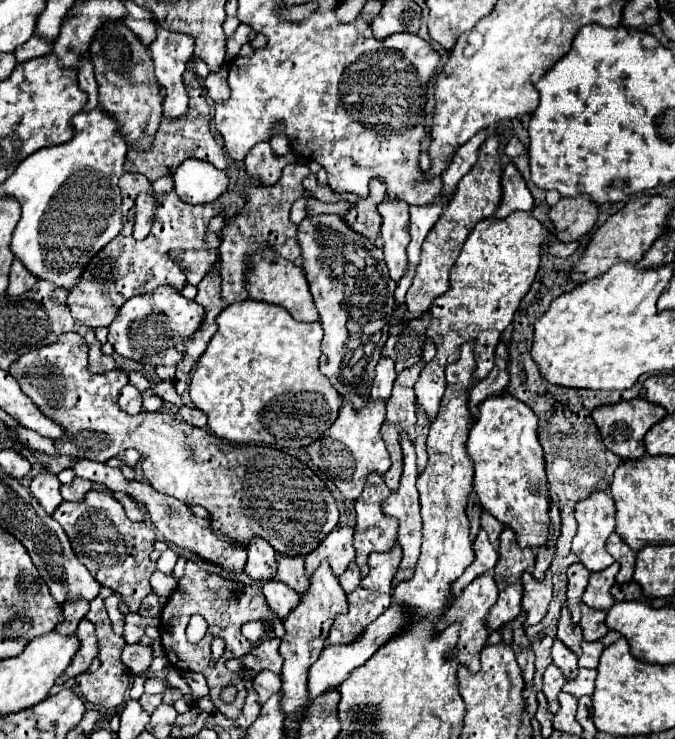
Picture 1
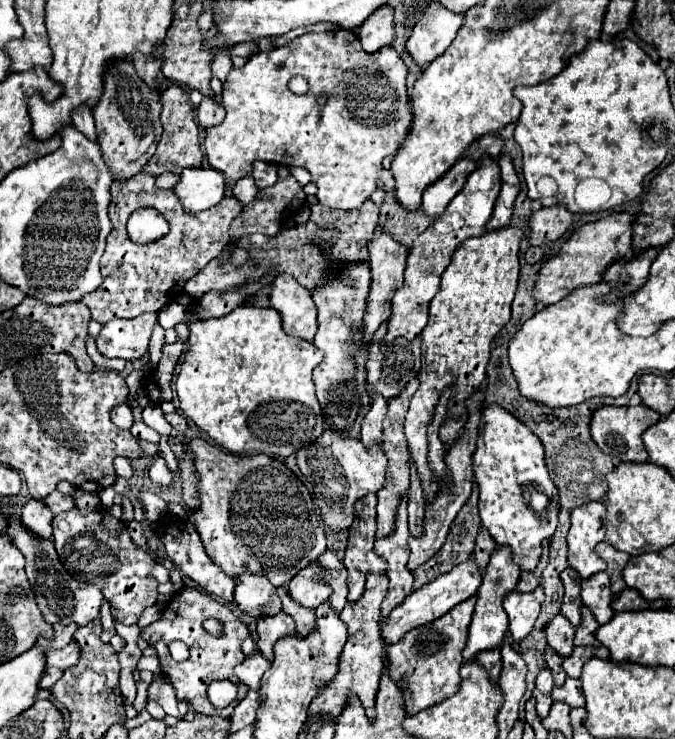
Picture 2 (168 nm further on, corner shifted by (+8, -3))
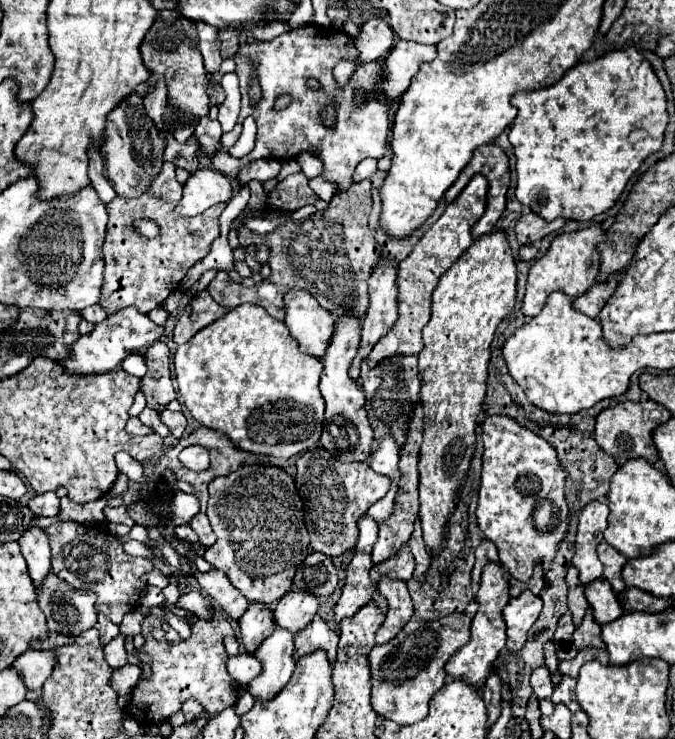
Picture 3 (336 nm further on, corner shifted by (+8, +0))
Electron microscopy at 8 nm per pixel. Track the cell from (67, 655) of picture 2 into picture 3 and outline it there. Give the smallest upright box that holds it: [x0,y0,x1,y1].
[14,649,58,691]

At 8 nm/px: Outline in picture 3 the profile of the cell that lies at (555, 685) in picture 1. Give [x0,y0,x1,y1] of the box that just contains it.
[532,667,554,715]

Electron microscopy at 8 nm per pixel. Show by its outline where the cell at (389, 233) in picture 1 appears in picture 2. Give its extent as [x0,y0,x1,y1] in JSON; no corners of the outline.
[364,232,408,344]

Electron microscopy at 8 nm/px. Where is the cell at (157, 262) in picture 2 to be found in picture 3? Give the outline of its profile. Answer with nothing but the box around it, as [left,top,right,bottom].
[100,163,226,315]

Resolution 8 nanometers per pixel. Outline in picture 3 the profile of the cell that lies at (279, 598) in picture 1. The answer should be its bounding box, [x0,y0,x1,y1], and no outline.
[248,627,294,697]

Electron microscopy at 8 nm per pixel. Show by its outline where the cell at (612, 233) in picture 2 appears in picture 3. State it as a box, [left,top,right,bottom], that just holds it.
[522,223,606,317]

